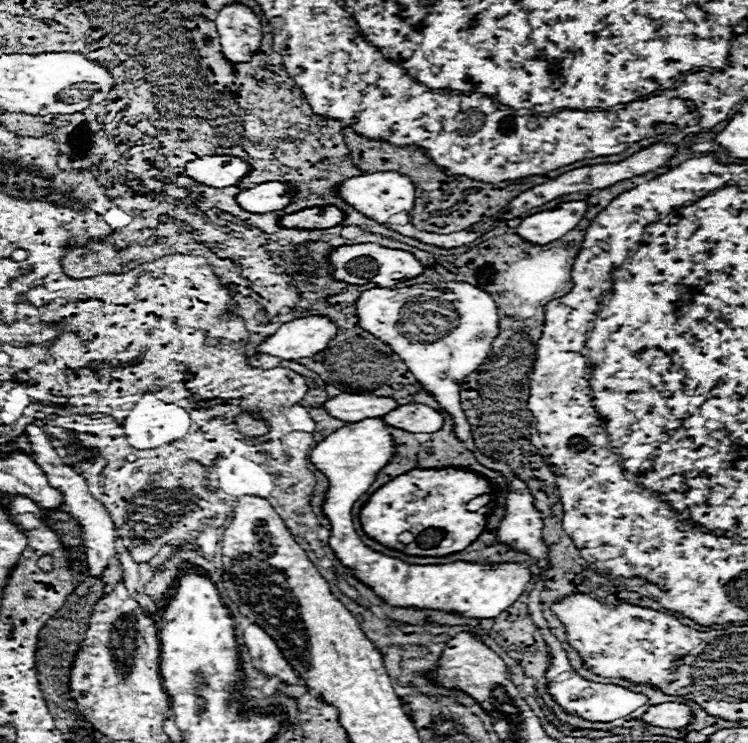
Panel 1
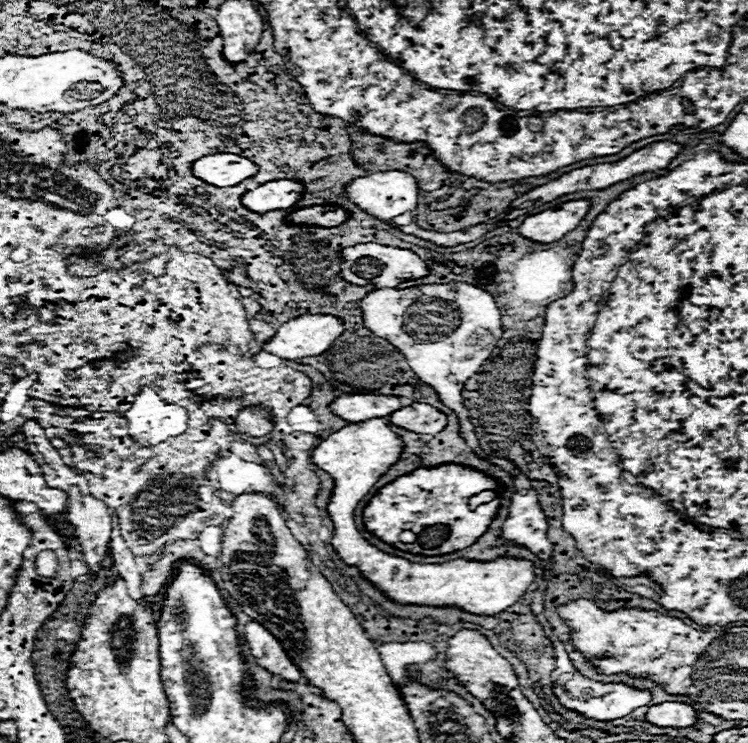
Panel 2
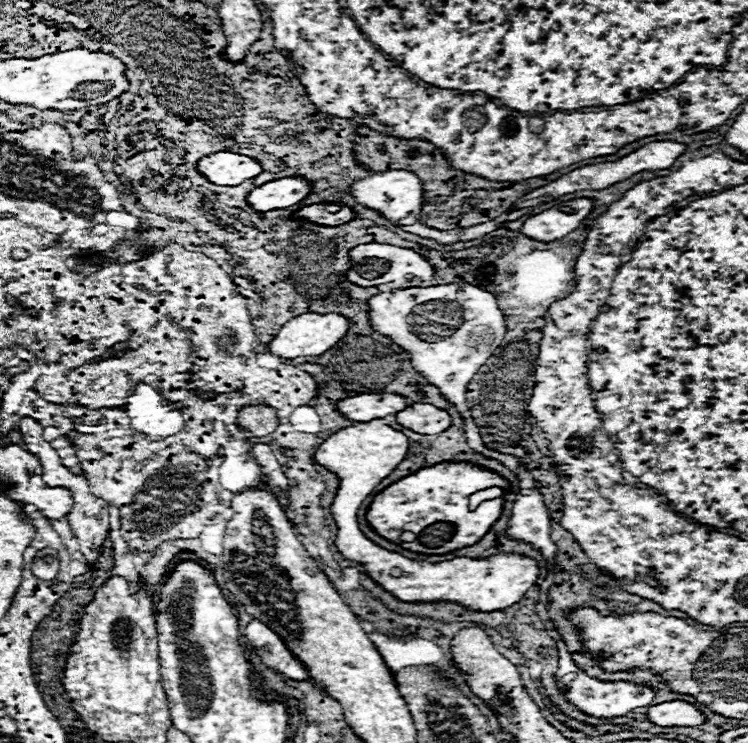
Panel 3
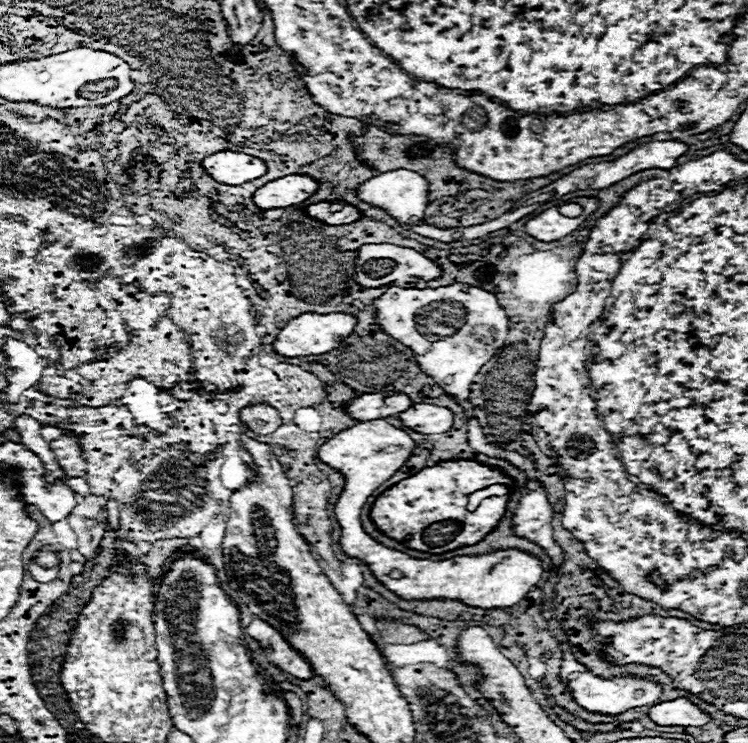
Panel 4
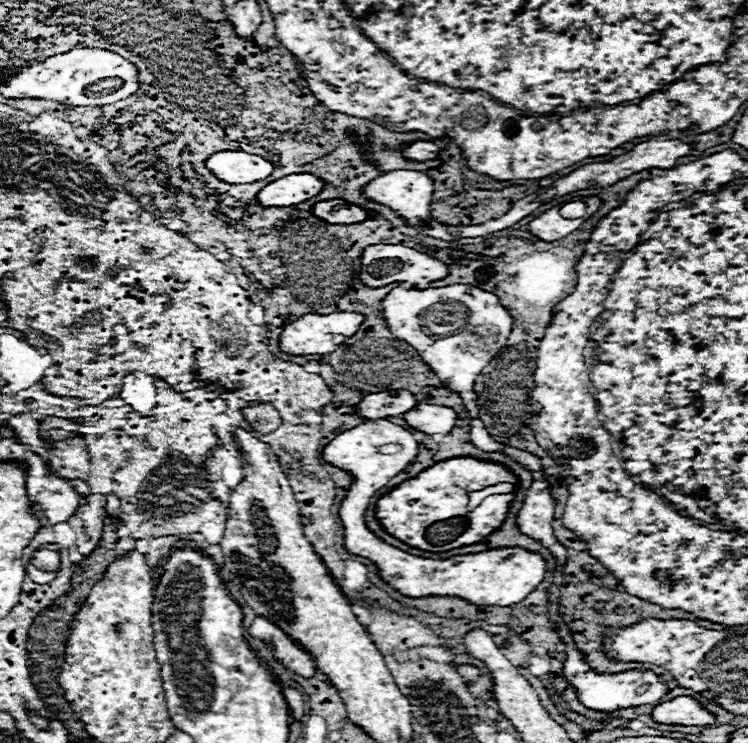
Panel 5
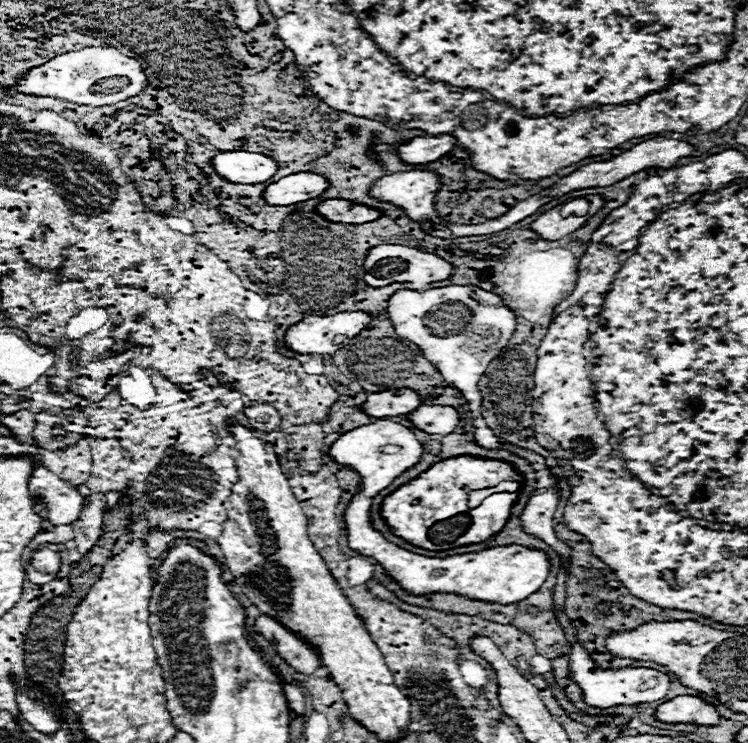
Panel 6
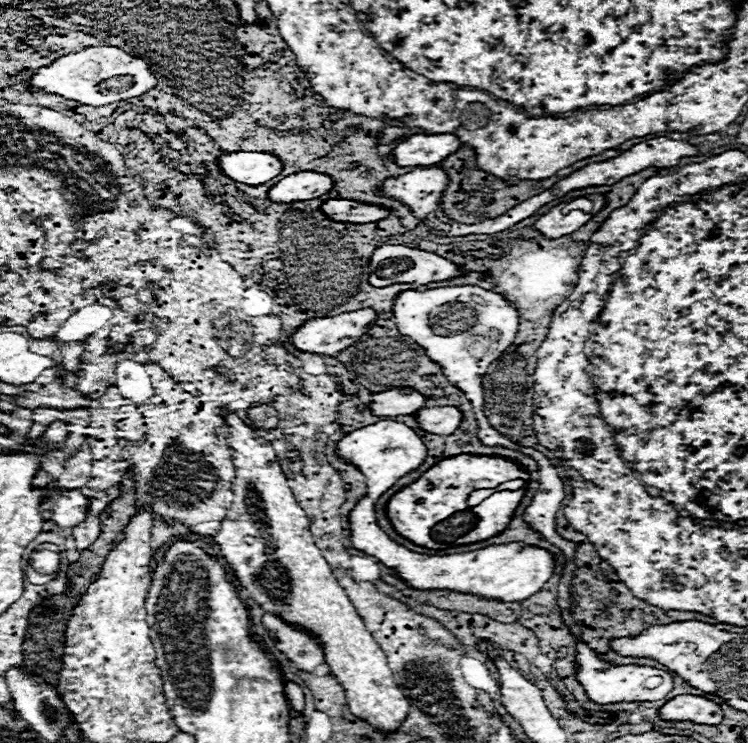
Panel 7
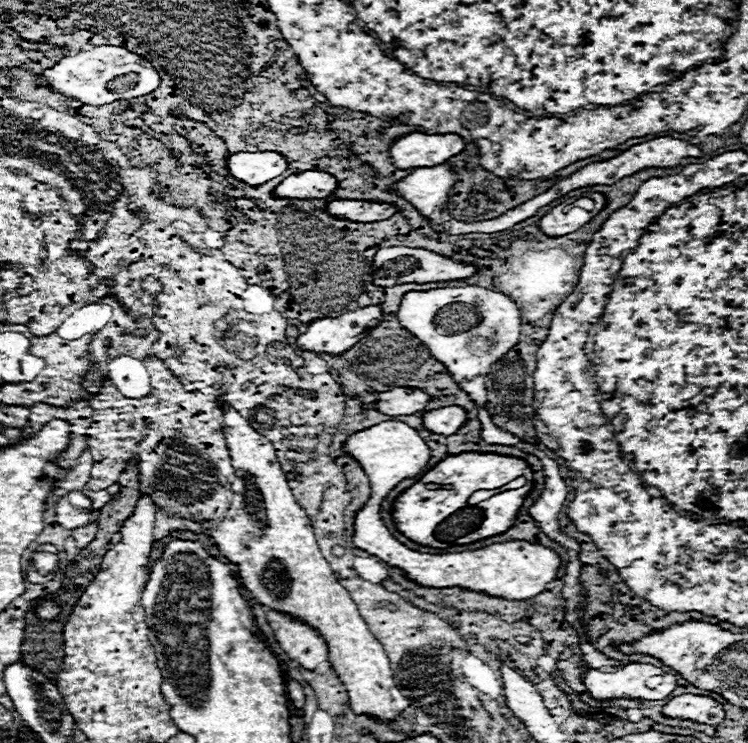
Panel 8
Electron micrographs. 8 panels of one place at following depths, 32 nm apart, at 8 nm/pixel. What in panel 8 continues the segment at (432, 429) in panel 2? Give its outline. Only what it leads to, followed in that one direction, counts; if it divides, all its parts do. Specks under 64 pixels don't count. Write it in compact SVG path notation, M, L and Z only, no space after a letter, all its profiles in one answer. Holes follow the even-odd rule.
M446 406L436 408L430 412L424 412L422 424L426 430L442 436L450 436L460 430L460 426L466 422L466 412L460 406Z

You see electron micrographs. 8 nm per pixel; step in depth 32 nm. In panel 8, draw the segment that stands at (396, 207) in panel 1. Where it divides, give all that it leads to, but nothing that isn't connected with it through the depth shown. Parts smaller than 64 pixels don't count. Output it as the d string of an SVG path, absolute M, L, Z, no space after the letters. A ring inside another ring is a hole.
M446 164L432 168L414 168L406 178L398 180L392 192L406 198L422 216L442 212L454 174Z

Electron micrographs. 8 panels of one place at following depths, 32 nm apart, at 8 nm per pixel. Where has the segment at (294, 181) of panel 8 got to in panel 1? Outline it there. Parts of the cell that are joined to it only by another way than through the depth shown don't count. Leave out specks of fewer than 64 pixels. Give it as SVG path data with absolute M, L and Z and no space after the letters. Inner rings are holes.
M264 182L256 184L254 188L242 190L236 196L236 202L242 210L252 212L252 214L266 214L266 212L276 212L284 206L290 204L288 196L288 186L280 182Z

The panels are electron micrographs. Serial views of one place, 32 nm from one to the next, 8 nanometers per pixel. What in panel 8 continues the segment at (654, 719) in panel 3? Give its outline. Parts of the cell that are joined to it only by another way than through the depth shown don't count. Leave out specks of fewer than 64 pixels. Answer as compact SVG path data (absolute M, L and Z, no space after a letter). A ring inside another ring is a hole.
M682 694L668 700L668 704L662 708L662 714L668 718L682 718L710 726L716 726L724 720L722 704L718 704L708 696L694 696L694 694Z

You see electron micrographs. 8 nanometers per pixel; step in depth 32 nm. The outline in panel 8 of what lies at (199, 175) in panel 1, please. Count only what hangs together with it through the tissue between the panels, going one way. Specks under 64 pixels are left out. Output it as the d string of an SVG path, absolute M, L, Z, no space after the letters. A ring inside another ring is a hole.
M236 152L226 160L228 172L250 186L264 184L286 170L286 160L276 152Z

